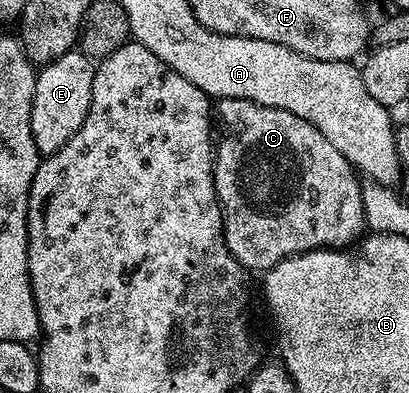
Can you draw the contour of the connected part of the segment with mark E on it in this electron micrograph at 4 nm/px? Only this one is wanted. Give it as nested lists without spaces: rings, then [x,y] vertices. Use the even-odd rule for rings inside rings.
[[[65,52],[37,72],[35,94],[31,102],[31,134],[42,157],[57,152],[83,126],[91,106],[95,64],[84,52]]]

